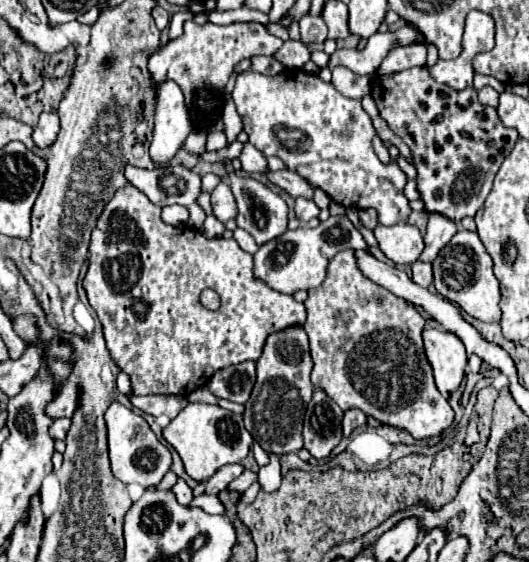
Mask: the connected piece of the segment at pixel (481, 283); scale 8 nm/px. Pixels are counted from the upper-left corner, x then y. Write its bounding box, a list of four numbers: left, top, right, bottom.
[434,230,500,322]

